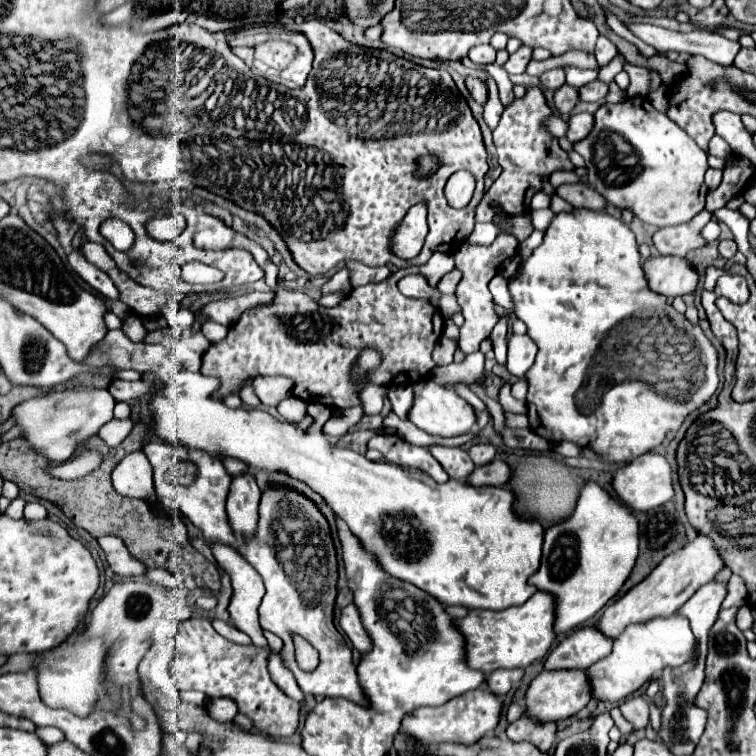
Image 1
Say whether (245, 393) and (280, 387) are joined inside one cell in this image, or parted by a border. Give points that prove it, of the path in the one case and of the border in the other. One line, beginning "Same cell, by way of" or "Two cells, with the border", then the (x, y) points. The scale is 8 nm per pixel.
Two cells, with the border (250, 384), (254, 387), (256, 396), (258, 396), (258, 398), (260, 399), (261, 404)

